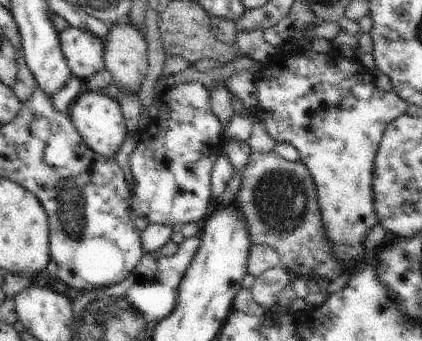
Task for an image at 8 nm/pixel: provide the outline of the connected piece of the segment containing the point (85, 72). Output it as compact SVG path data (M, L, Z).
M69 25L58 32L65 60L75 77L85 82L104 68L104 40L96 34Z

